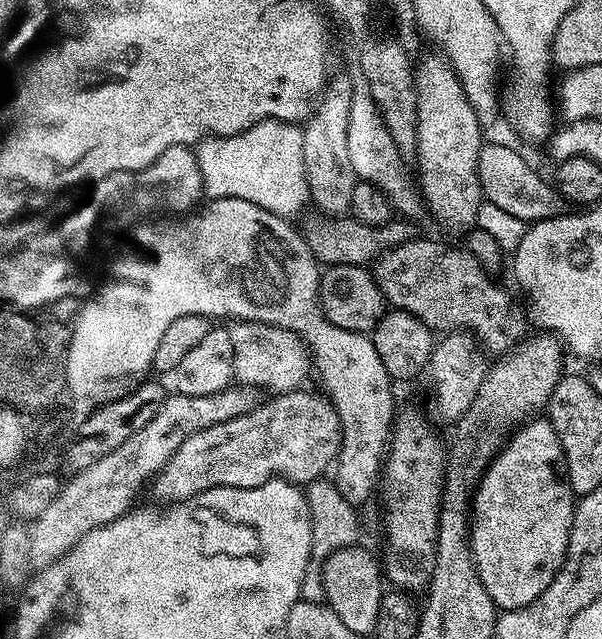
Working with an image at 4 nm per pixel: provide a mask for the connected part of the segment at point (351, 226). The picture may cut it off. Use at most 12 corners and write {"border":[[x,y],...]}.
{"border":[[304,215],[301,235],[320,265],[370,265],[416,239],[393,218]]}

